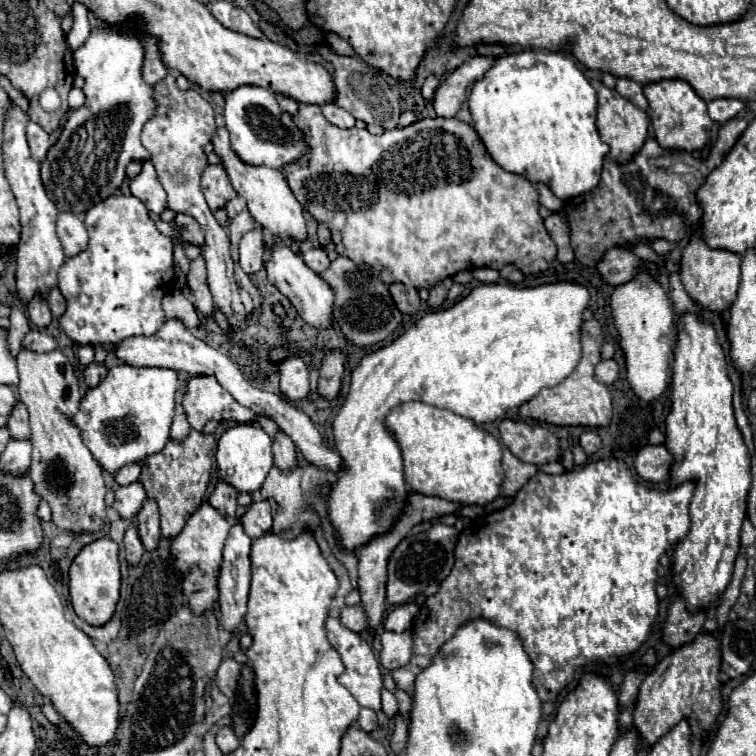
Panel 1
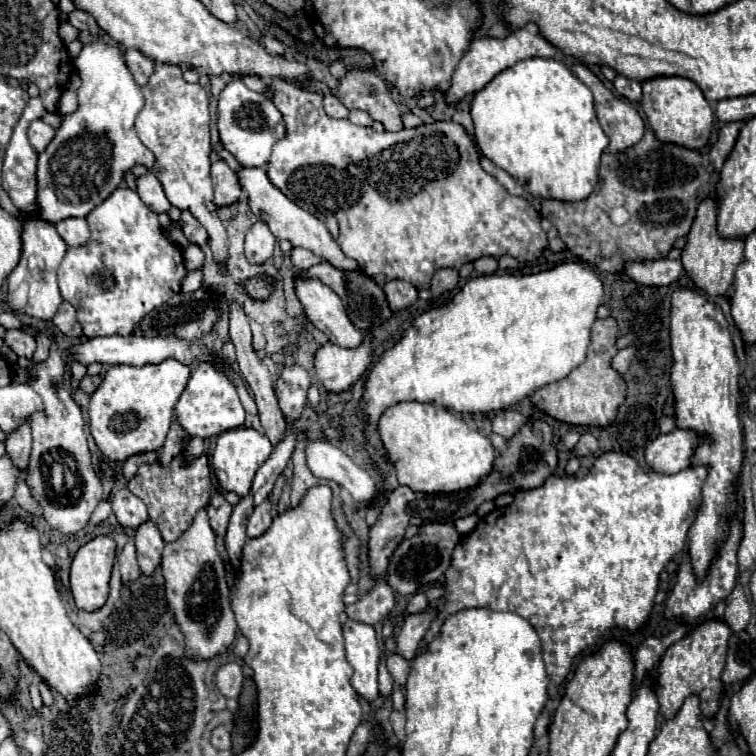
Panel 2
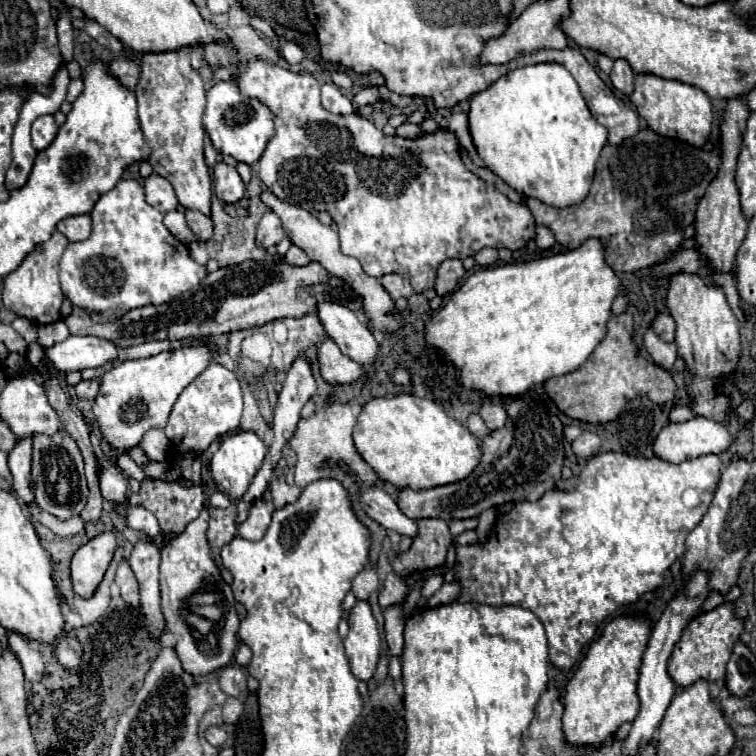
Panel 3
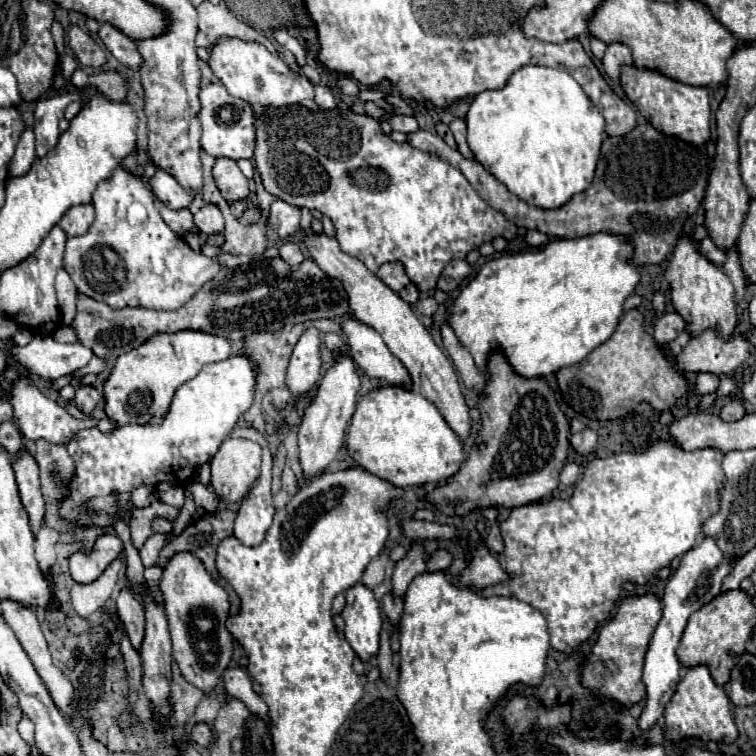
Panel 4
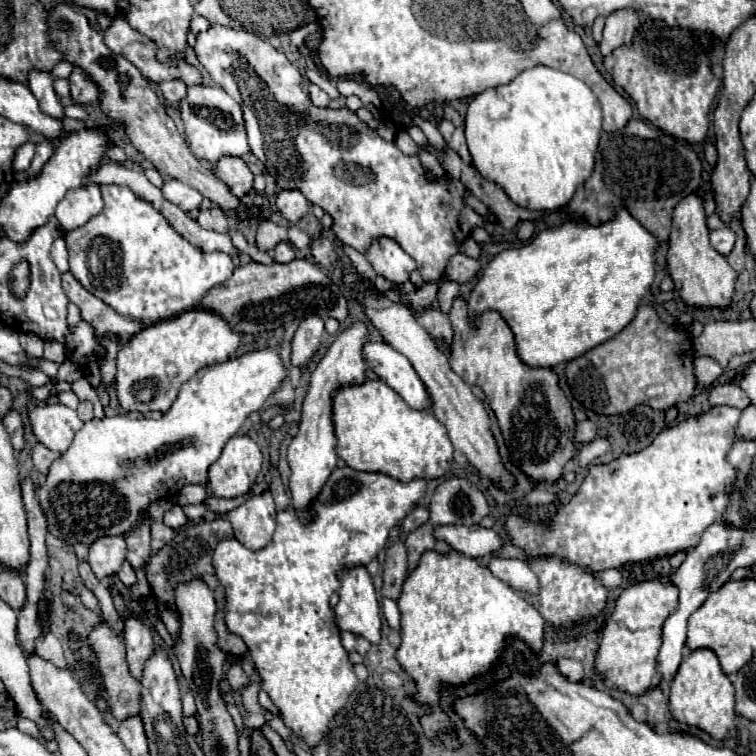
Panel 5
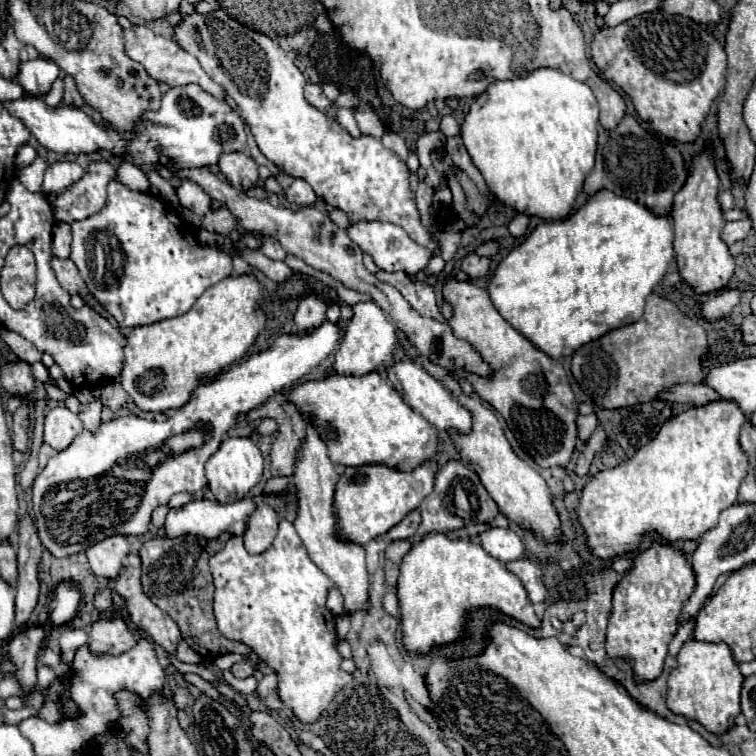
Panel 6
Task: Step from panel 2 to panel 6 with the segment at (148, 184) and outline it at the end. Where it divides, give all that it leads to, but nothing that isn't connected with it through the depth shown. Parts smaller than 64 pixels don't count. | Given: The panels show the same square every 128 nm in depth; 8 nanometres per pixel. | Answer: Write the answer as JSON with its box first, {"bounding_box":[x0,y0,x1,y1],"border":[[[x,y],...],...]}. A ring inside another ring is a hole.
{"bounding_box":[176,180,212,214],"border":[[[184,180],[182,186],[176,190],[180,204],[196,214],[206,214],[212,208],[212,198],[208,196],[208,192],[204,192],[196,182],[192,180]]]}

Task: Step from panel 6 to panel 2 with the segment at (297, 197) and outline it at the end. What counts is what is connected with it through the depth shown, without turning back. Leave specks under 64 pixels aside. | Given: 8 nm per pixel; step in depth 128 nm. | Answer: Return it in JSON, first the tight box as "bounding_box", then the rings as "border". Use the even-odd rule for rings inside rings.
{"bounding_box":[246,220,276,264],"border":[[[258,220],[246,234],[246,256],[252,264],[262,264],[272,256],[276,238],[264,220]]]}

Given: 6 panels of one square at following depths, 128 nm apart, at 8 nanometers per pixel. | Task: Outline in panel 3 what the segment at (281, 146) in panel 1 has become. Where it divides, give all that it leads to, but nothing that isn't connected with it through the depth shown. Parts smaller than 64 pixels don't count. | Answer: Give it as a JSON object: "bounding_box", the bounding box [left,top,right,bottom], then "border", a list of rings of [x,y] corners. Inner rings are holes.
{"bounding_box":[204,82,274,164],"border":[[[216,82],[206,92],[206,112],[204,112],[204,130],[208,132],[212,146],[226,156],[232,156],[238,162],[254,164],[262,156],[270,136],[274,134],[272,112],[256,98],[240,94],[234,82]]]}

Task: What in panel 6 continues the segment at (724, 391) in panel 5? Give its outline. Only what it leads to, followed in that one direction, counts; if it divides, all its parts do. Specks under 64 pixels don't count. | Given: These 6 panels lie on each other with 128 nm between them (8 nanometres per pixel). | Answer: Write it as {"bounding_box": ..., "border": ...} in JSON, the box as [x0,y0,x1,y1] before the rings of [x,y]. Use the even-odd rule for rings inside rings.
{"bounding_box":[660,384,720,406],"border":[[[674,384],[672,388],[660,392],[660,398],[666,402],[692,404],[692,406],[702,406],[712,400],[720,400],[720,396],[706,384]]]}

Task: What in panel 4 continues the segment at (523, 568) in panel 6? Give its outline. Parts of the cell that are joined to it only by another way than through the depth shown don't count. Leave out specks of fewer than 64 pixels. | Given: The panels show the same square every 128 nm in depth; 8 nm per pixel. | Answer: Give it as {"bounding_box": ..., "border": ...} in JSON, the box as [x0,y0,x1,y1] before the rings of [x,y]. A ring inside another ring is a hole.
{"bounding_box":[458,544,510,588],"border":[[[478,544],[468,570],[464,570],[458,576],[458,584],[468,586],[468,588],[486,588],[486,586],[500,584],[508,578],[510,578],[510,574],[498,564],[498,560],[494,556],[490,556],[486,546]]]}

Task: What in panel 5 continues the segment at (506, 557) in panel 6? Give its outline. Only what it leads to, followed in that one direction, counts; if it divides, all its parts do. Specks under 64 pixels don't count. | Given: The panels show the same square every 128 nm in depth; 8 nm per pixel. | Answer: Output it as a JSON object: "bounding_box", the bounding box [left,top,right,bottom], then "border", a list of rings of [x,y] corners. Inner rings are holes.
{"bounding_box":[436,526,504,558],"border":[[[438,526],[436,538],[446,540],[454,550],[466,556],[492,558],[502,546],[504,540],[496,530],[486,530],[482,526]]]}

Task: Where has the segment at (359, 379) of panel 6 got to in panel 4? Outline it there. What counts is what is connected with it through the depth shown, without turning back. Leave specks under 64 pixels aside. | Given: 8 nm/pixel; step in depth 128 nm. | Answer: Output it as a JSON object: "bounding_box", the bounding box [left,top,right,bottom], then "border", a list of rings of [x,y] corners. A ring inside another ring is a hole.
{"bounding_box":[344,386,464,488],"border":[[[384,386],[384,388],[370,390],[368,394],[364,394],[358,400],[354,416],[350,420],[350,428],[348,428],[344,446],[358,466],[362,466],[370,474],[384,478],[400,488],[450,478],[460,470],[460,462],[464,460],[462,440],[452,432],[452,428],[446,424],[446,420],[438,412],[438,408],[432,402],[428,402],[426,398],[422,398],[420,394],[416,394],[412,390],[410,392],[402,390],[396,386]]]}

